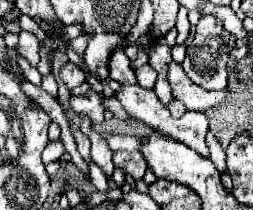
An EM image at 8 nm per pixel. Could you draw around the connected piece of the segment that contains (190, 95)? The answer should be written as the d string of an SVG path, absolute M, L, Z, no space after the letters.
M175 61L169 63L167 67L167 80L171 85L171 93L175 101L181 101L188 111L206 111L219 105L229 89L223 89L221 93L217 91L206 91L201 86L191 82L191 79L183 73L183 67Z

